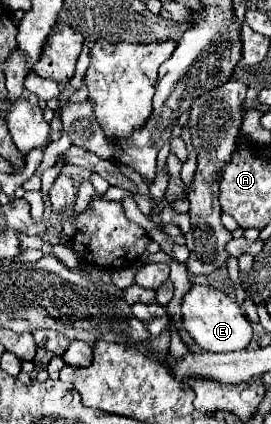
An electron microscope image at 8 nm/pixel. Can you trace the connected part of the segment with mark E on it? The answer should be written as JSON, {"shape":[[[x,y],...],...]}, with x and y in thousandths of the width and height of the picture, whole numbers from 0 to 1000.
{"shape":[[[720,670],[675,703],[668,717],[668,750],[675,774],[697,783],[697,792],[734,811],[756,830],[867,830],[897,825],[926,807],[926,759],[904,750],[904,736],[889,731],[867,708],[852,708],[830,689],[786,684],[771,675]]]}

